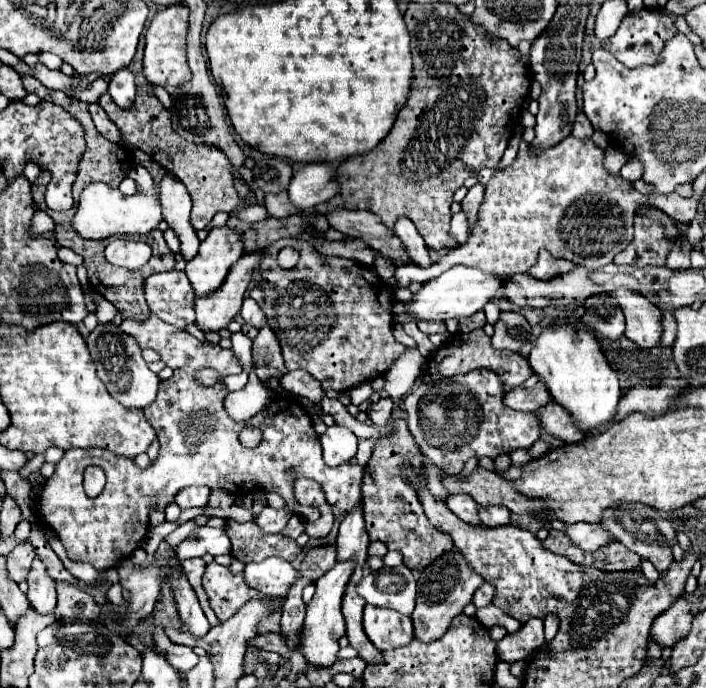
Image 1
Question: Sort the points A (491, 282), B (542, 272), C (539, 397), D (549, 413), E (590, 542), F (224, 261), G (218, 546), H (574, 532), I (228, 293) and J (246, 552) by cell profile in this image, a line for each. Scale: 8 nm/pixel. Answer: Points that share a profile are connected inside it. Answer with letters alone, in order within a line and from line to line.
A
B
C
D
E H
F
G
I
J

